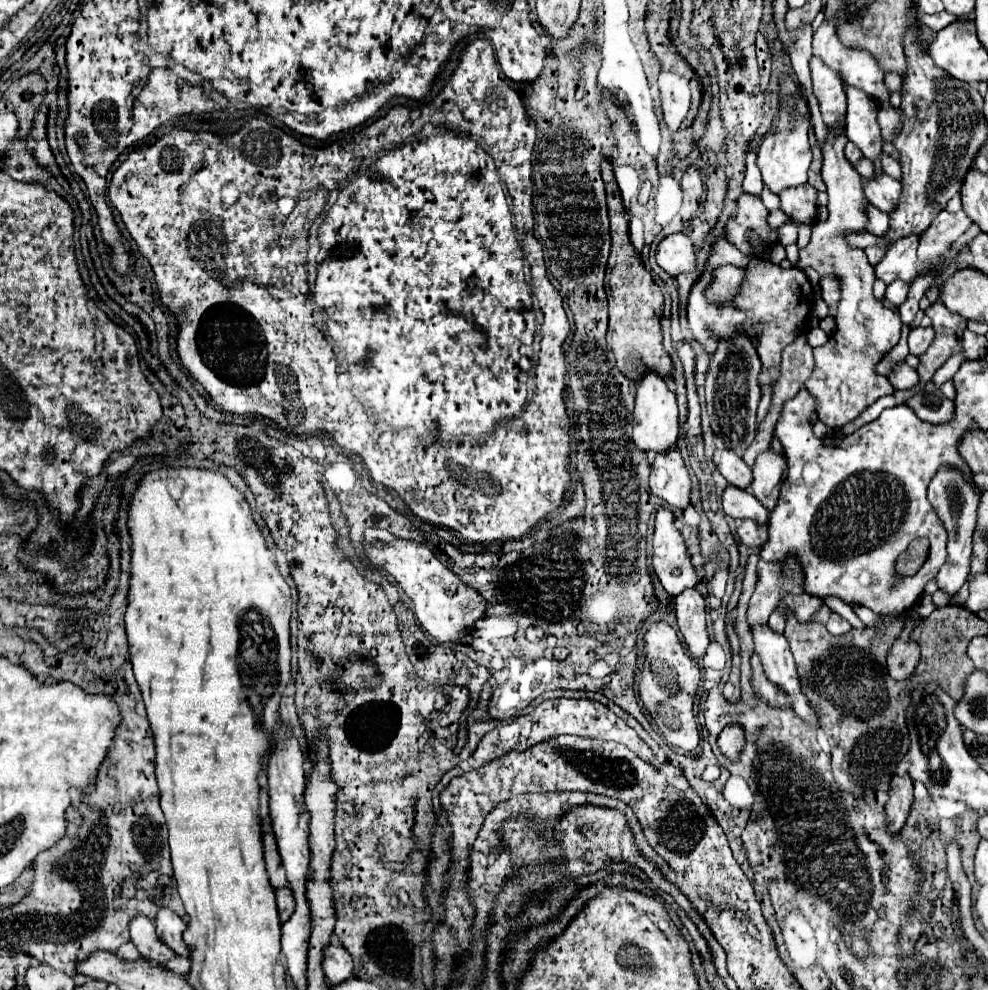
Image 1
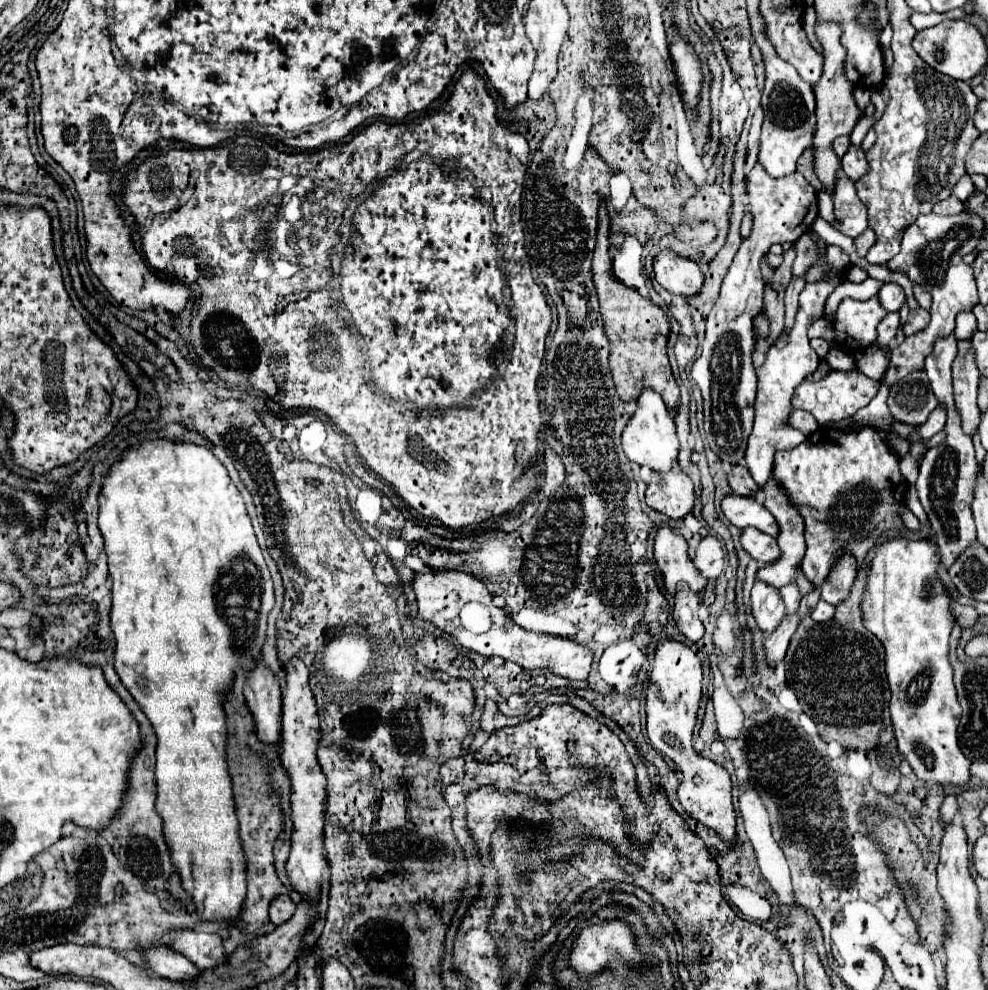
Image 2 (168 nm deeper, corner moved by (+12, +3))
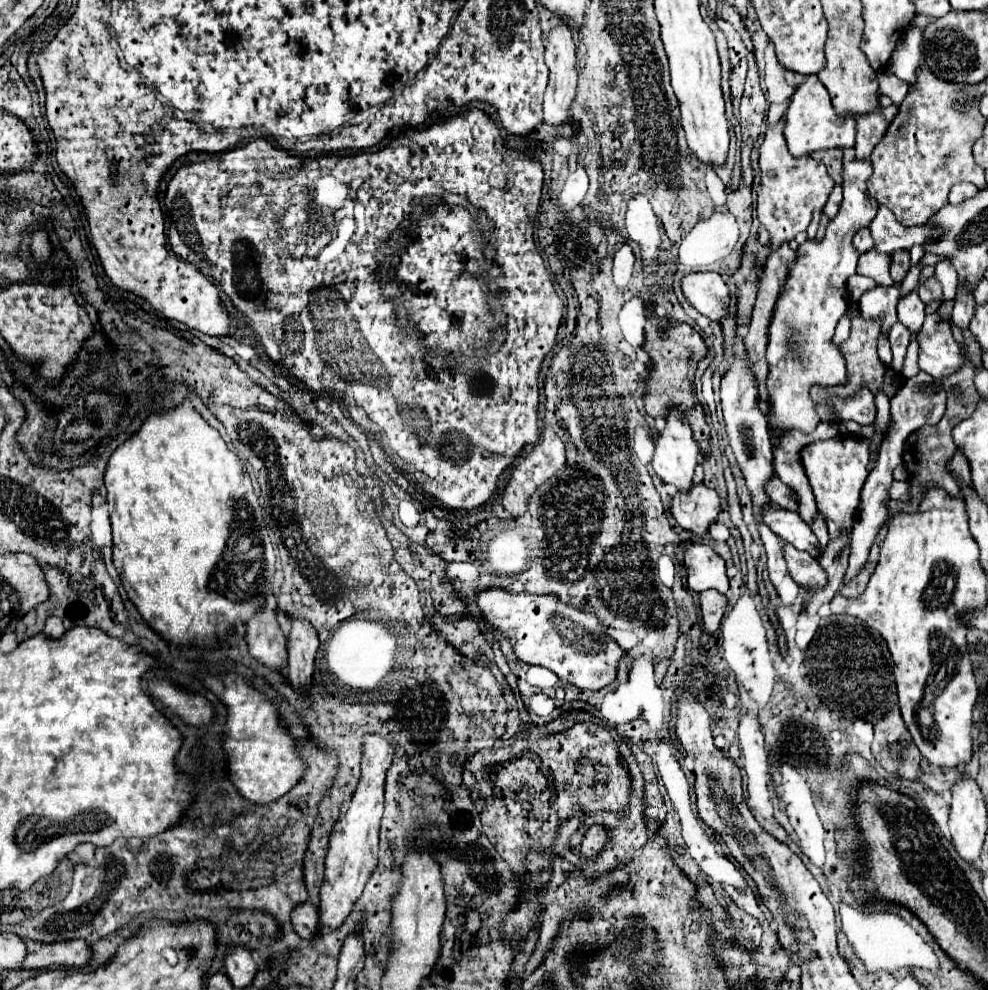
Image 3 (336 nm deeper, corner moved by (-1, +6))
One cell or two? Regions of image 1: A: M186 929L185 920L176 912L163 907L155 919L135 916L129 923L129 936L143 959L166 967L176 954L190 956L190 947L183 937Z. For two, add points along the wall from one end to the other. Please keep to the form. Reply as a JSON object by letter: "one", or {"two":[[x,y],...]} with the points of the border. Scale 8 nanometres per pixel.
{"A":{"two":[[153,919],[152,922],[156,935],[176,953]]}}

